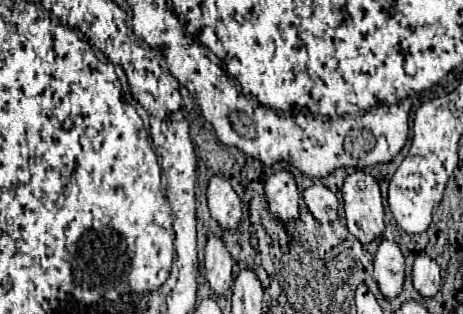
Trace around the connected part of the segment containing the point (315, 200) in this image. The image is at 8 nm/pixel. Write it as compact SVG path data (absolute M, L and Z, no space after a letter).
M314 183L304 191L304 203L320 223L332 223L338 219L338 199L322 183Z

